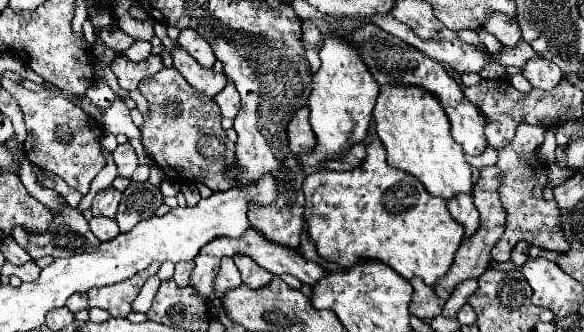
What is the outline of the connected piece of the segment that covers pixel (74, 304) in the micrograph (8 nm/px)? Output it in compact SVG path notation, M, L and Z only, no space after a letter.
M80 292L80 294L72 294L72 296L68 298L66 306L68 306L72 312L78 312L78 310L82 310L82 308L88 306L88 296L86 296L84 292Z

